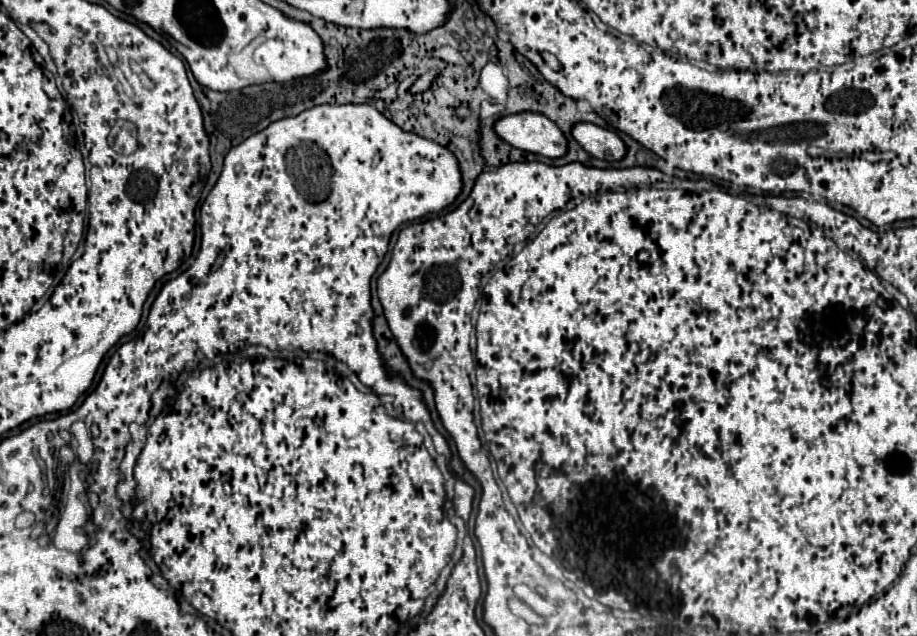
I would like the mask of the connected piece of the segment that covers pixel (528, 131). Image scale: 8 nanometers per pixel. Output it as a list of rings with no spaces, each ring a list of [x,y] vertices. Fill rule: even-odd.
[[[510,114],[500,118],[494,128],[502,140],[524,152],[542,154],[552,160],[568,152],[568,140],[564,132],[544,114]]]

